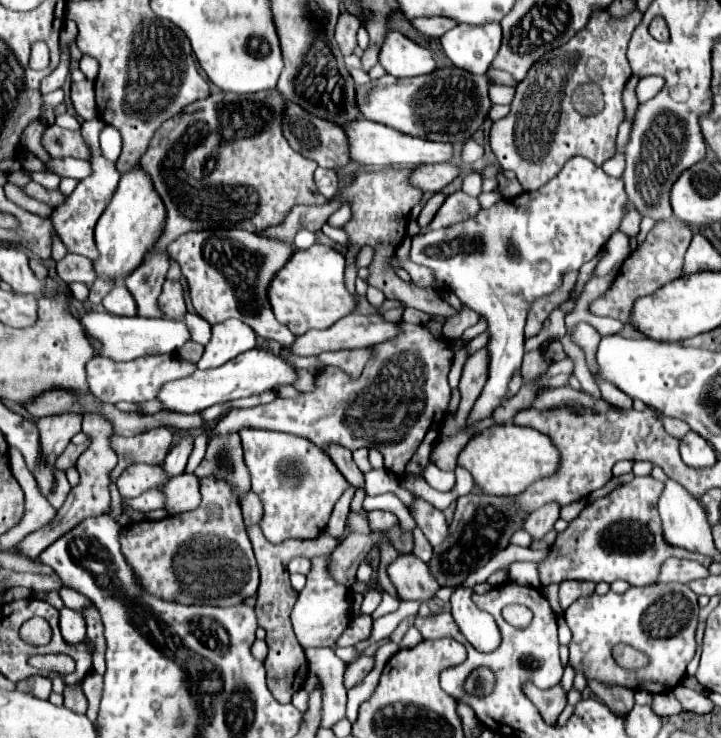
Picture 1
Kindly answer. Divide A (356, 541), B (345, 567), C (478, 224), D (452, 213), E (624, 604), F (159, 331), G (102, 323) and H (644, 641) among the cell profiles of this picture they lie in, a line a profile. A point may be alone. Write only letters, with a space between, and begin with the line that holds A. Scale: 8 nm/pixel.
A B
C
D
E H
F G

